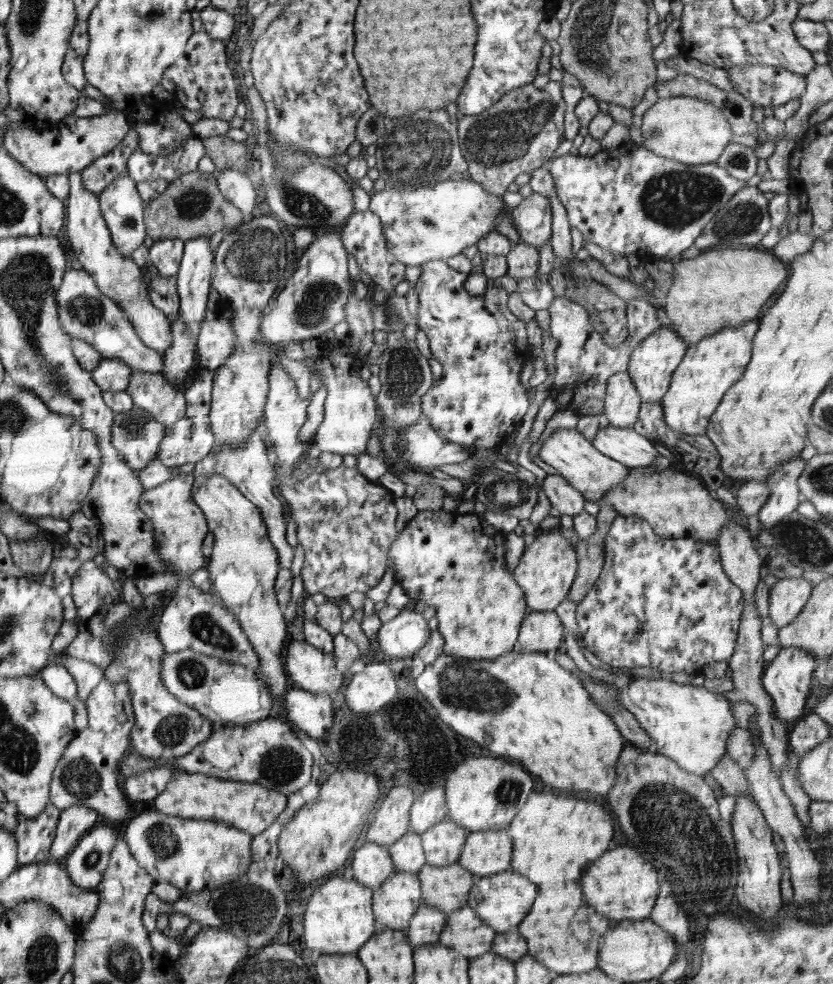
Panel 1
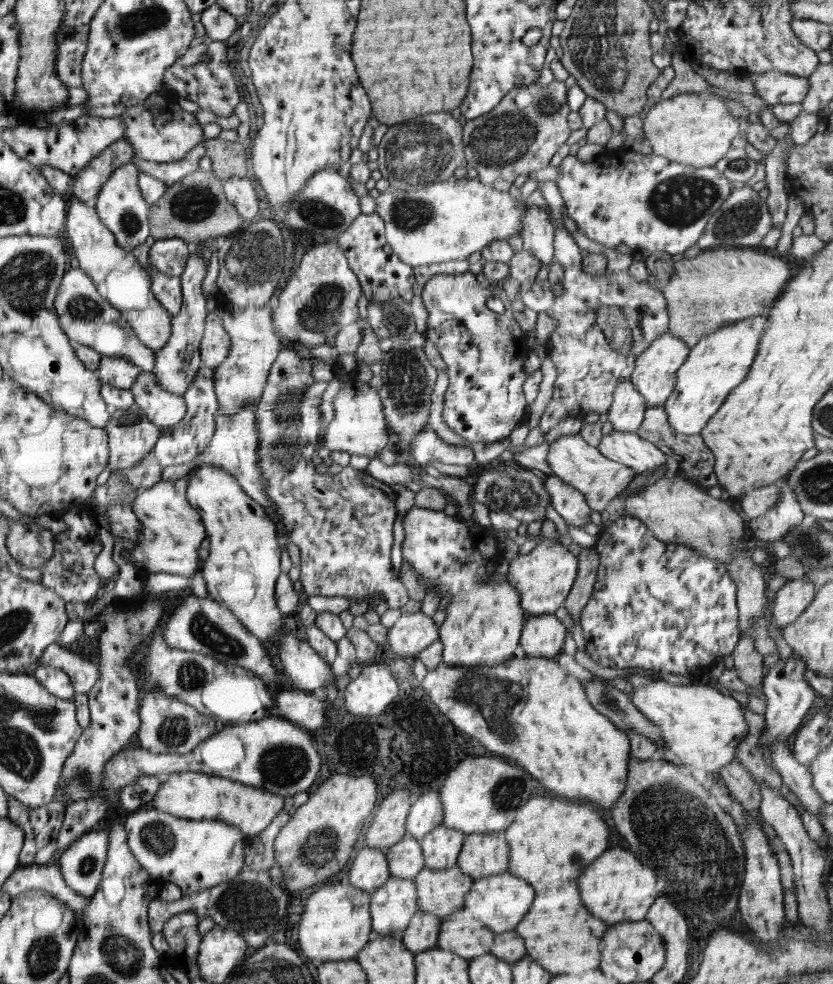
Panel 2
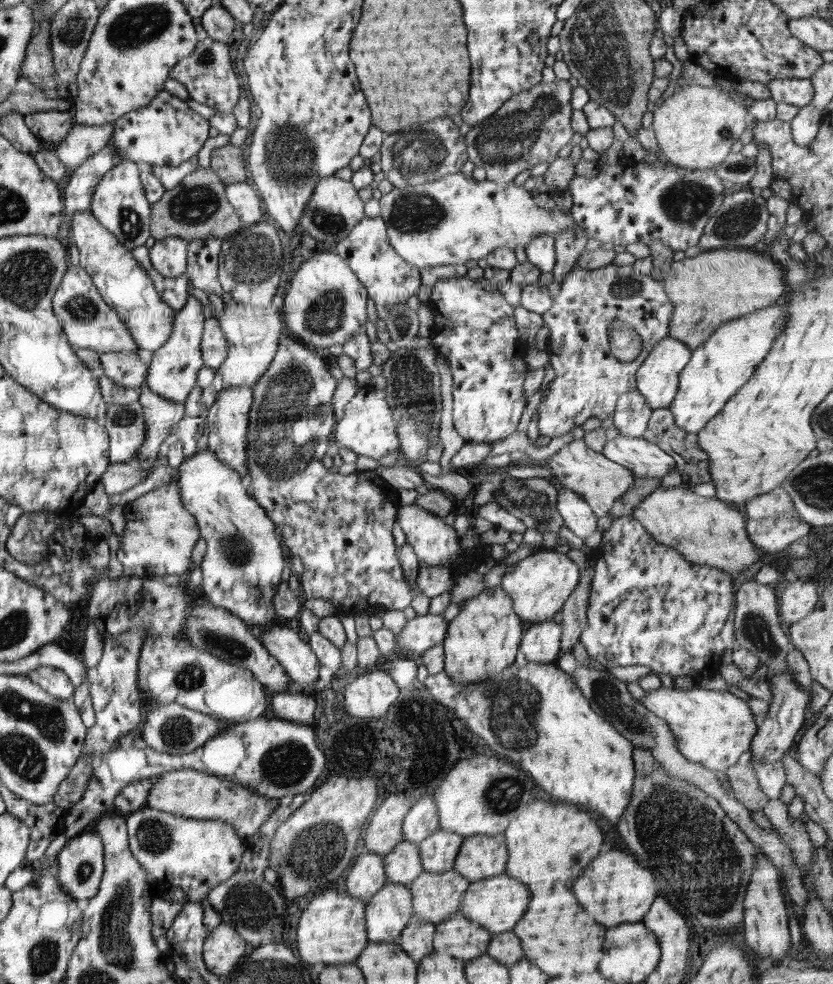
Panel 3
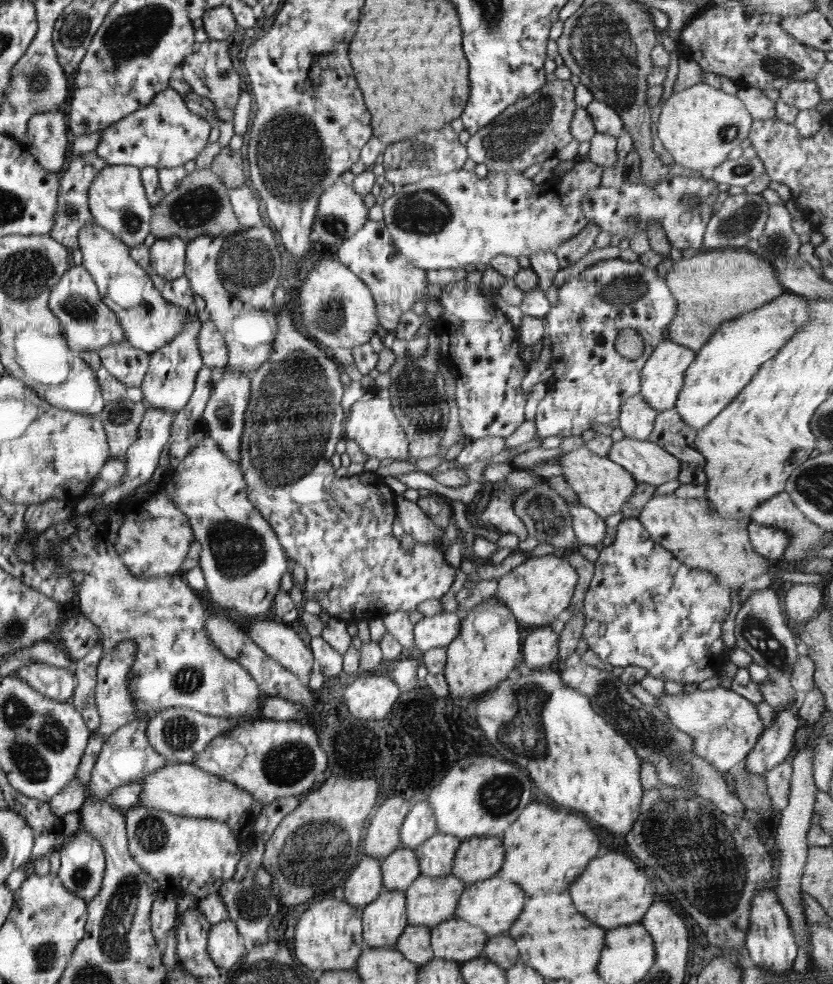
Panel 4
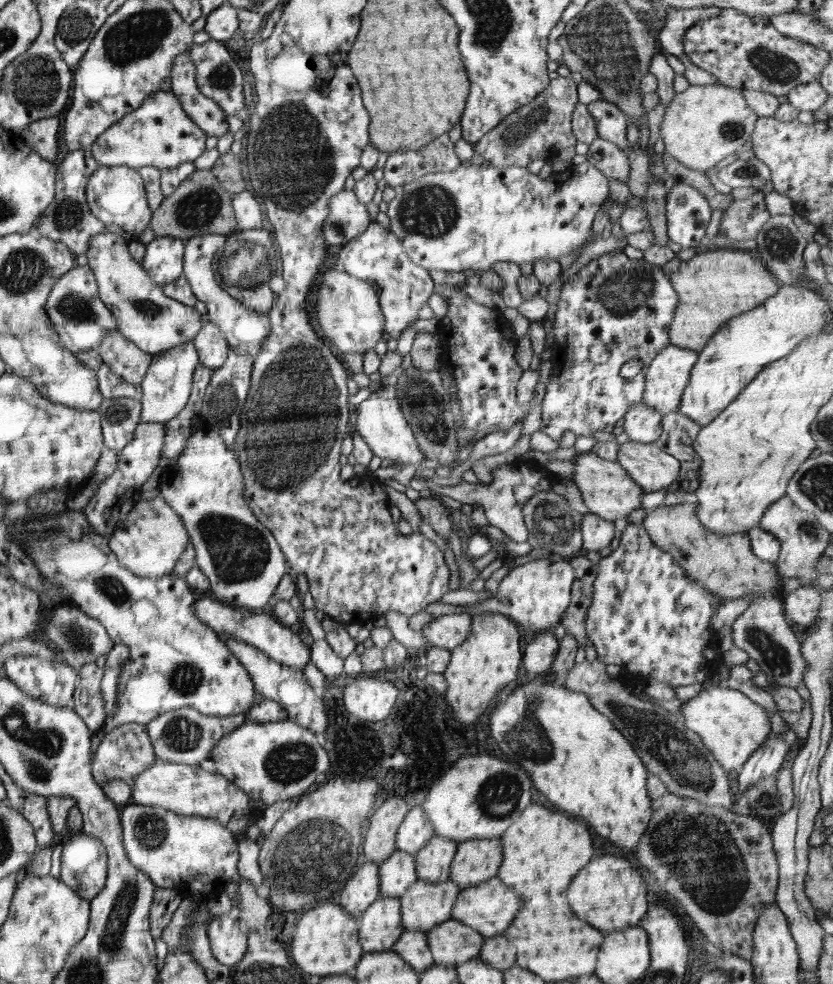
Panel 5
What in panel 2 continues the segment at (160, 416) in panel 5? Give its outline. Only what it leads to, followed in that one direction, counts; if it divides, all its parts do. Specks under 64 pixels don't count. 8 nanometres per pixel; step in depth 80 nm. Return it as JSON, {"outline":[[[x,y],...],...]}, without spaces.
{"outline":[[[190,247],[189,257],[181,278],[181,291],[183,303],[178,314],[171,317],[171,336],[164,348],[155,351],[155,363],[151,373],[162,390],[172,394],[183,396],[188,390],[189,384],[196,378],[202,365],[199,346],[205,330],[205,318],[208,310],[206,304],[208,298],[202,293],[202,282],[208,270],[207,262],[199,257],[198,252]]]}

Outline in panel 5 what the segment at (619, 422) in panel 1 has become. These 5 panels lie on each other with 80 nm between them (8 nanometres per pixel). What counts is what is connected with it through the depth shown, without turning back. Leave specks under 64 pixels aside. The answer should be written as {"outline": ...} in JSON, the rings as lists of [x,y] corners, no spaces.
{"outline":[[[643,400],[628,407],[624,415],[624,430],[630,441],[654,443],[662,434],[662,415]]]}

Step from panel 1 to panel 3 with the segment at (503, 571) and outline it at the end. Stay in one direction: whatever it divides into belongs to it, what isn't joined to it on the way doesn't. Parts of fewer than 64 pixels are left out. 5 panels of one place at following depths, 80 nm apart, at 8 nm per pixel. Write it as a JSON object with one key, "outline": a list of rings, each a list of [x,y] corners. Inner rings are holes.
{"outline":[[[416,503],[411,505],[399,505],[397,522],[406,534],[406,543],[412,546],[414,554],[420,563],[426,563],[430,567],[444,567],[456,573],[455,578],[462,573],[469,572],[476,568],[478,562],[483,559],[480,549],[467,548],[466,544],[460,544],[460,537],[456,534],[454,526],[448,526],[444,518],[424,510]],[[500,585],[466,600],[462,609],[448,625],[442,642],[445,654],[445,674],[461,683],[479,683],[490,676],[498,676],[515,662],[522,643],[522,619],[512,609],[510,596]]]}

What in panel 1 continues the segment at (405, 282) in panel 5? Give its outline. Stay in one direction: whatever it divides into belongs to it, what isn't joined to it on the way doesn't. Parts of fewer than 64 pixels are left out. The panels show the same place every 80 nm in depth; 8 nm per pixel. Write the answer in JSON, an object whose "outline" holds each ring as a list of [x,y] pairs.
{"outline":[[[370,209],[365,211],[354,211],[344,224],[341,233],[341,239],[348,253],[356,258],[359,268],[366,271],[372,278],[372,290],[374,293],[370,297],[373,299],[374,294],[378,294],[381,290],[386,290],[388,296],[398,282],[405,280],[404,269],[405,264],[394,258],[393,254],[386,246],[385,238],[382,234],[382,223],[379,221],[377,214]]]}

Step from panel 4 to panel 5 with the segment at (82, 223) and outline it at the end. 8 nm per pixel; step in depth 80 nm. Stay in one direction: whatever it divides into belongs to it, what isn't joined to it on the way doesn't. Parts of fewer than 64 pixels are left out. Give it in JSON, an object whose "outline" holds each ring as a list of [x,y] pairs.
{"outline":[[[90,148],[75,150],[66,154],[57,166],[56,198],[49,208],[35,222],[36,232],[54,242],[66,243],[76,254],[84,254],[88,250],[89,240],[107,230],[105,224],[96,218],[87,203],[86,186],[89,176],[98,170],[99,162],[93,157]]]}

